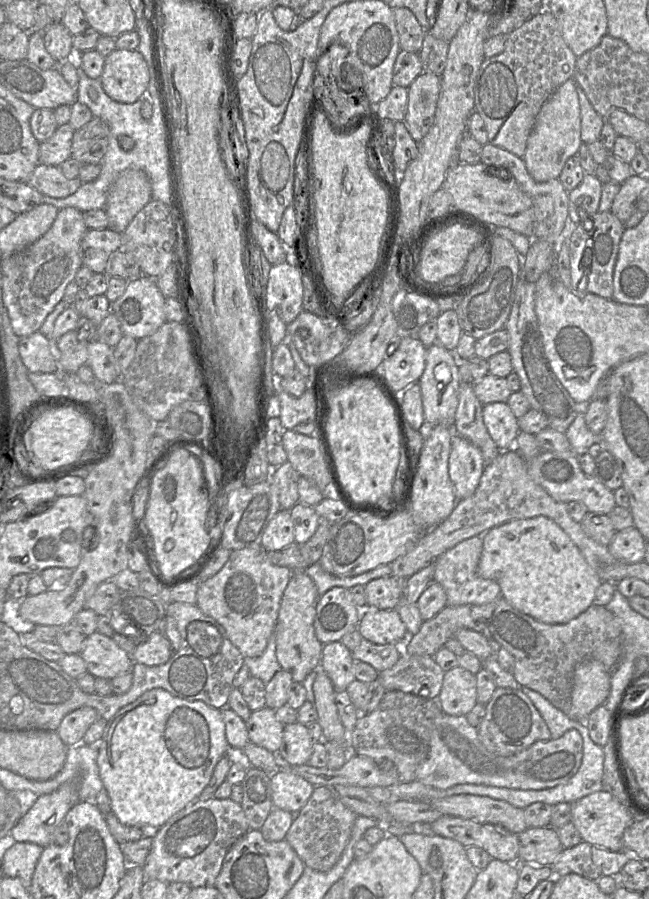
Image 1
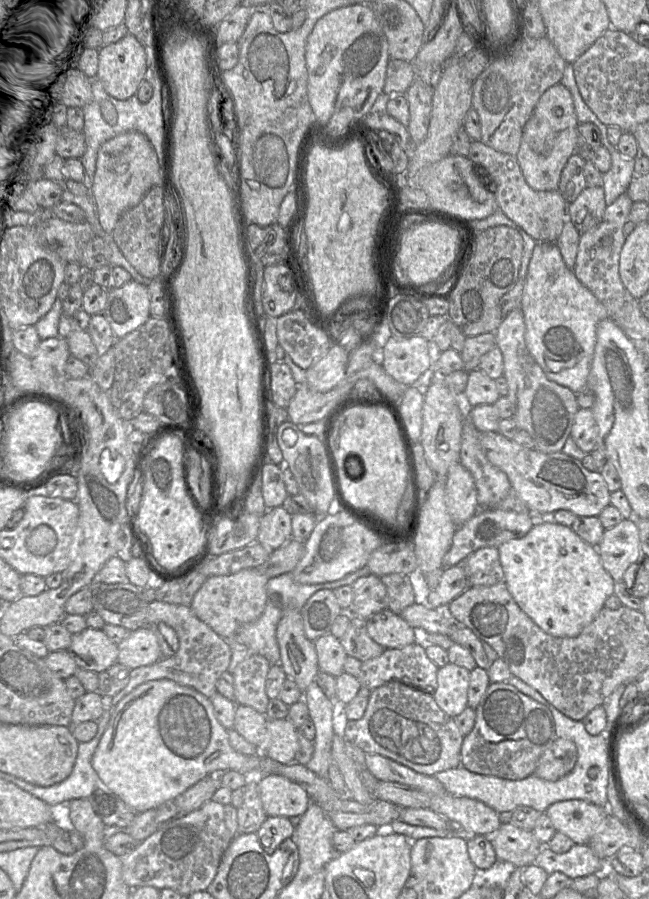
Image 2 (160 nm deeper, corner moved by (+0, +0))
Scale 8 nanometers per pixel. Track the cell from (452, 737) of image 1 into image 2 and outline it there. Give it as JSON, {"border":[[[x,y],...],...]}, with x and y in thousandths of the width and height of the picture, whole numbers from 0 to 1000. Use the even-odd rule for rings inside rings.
{"border":[[[858,821],[834,840],[823,862],[844,868],[858,869],[883,857],[891,844],[884,825]]]}

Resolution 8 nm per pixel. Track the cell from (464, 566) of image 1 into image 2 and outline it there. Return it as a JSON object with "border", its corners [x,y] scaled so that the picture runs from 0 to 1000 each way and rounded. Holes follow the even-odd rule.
{"border":[[[746,608],[712,624],[726,652],[761,651],[777,646],[767,608]]]}

